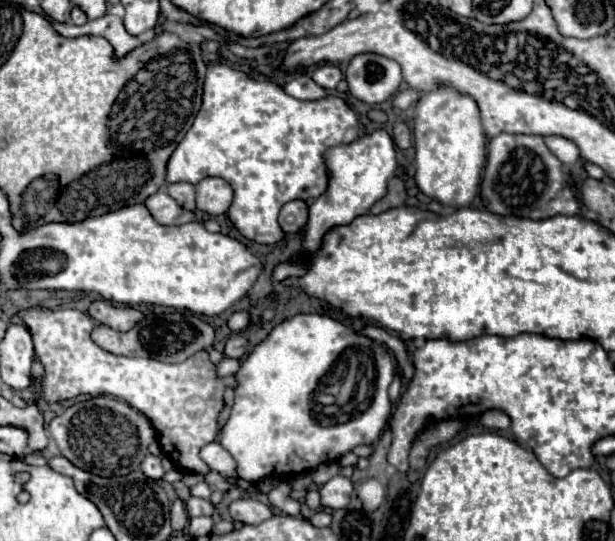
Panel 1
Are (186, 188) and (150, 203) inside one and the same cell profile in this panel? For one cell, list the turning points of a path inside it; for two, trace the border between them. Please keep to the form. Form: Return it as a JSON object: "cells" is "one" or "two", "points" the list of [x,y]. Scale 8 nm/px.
{"cells":"two","points":[[164,189],[170,194],[170,197],[173,197],[178,202],[178,205],[182,206],[182,209],[186,209],[186,211],[197,213]]}

